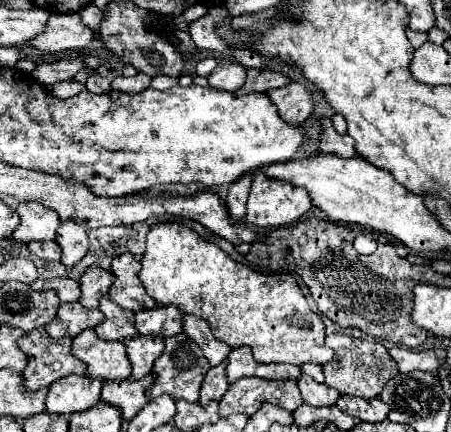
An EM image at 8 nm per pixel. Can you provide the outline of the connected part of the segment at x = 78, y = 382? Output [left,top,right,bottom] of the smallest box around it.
[45,375,103,415]

